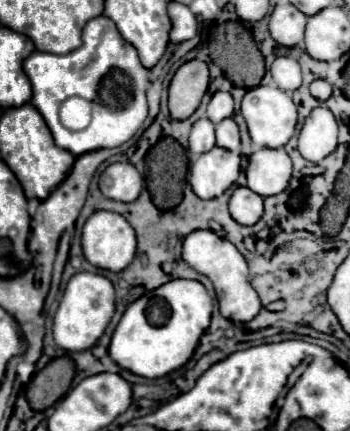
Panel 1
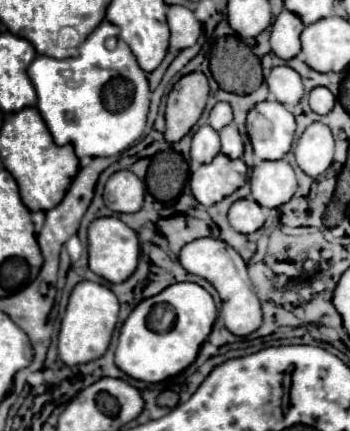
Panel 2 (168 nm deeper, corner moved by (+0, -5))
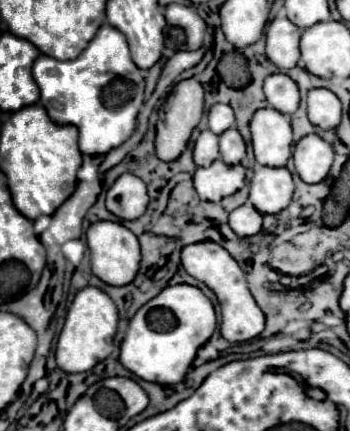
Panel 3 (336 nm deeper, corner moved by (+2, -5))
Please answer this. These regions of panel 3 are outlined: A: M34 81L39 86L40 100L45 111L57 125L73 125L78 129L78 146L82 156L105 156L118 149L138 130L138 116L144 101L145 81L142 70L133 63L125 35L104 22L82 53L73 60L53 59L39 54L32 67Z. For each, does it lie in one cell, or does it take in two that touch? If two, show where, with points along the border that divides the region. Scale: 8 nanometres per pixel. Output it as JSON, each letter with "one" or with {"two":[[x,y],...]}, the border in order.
{"A":"one"}

